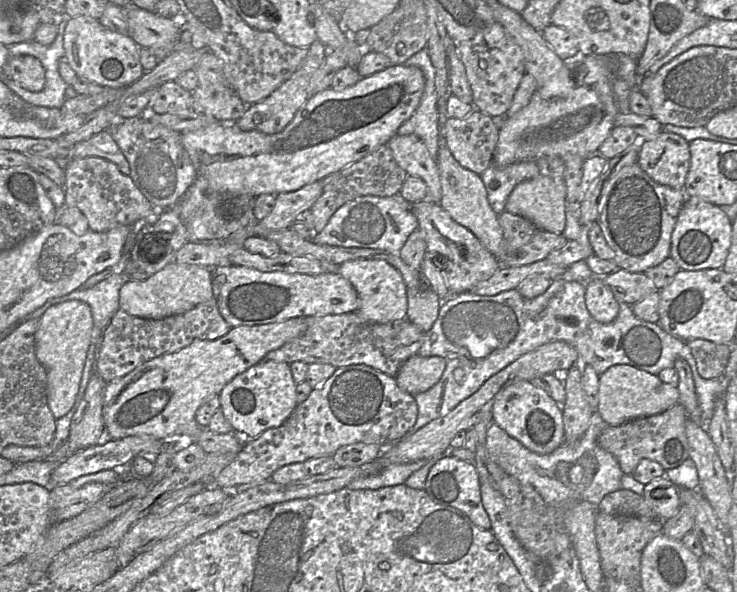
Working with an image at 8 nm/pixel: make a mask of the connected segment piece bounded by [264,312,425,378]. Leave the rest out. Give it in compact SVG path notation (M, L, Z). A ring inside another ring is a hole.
M348 312L306 317L306 321L308 328L302 336L269 352L264 360L288 364L301 361L308 365L325 363L336 368L364 364L395 378L402 364L418 353L425 336L425 332L407 318L379 324L364 321L356 312Z

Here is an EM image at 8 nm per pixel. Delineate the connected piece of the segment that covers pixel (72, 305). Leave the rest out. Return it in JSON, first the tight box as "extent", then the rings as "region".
{"extent":[35,300,93,417],"region":[[[81,300],[54,304],[40,316],[35,333],[35,352],[47,373],[47,402],[54,417],[64,416],[73,407],[79,389],[93,329],[89,305]]]}

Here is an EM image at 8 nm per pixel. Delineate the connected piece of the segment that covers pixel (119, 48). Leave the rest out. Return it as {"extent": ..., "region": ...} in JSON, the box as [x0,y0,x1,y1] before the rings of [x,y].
{"extent":[63,16,144,88],"region":[[[88,16],[68,18],[63,35],[64,59],[77,76],[101,86],[125,88],[136,82],[144,69],[140,62],[139,46],[128,34],[121,34],[103,26]]]}

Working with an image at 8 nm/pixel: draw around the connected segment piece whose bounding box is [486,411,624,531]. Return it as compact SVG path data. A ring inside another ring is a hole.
M594 411L588 429L578 441L567 443L564 440L551 453L542 455L527 449L493 422L487 428L487 452L503 471L532 486L546 504L558 512L559 531L566 531L563 514L567 509L582 501L598 506L605 495L622 489L621 478L624 474L617 459L597 443L606 426L609 425Z

